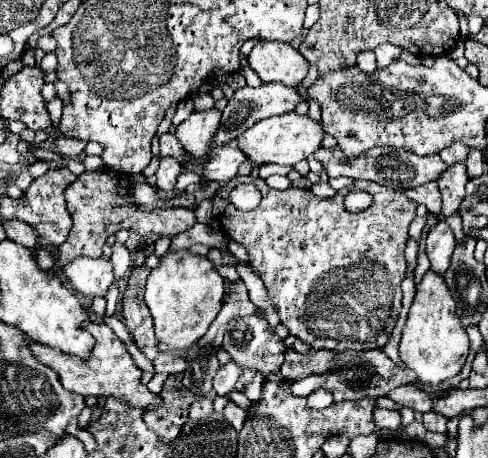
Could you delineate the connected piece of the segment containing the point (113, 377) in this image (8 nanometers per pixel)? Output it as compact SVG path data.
M93 320L83 322L83 326L95 338L95 346L93 346L89 358L77 358L77 356L65 354L61 350L41 346L37 342L29 342L31 354L35 354L35 358L39 358L39 362L45 362L45 366L51 366L51 370L55 370L59 374L59 380L63 382L65 390L71 390L81 396L103 396L103 398L113 396L113 398L127 402L129 406L143 408L143 410L157 408L159 396L149 392L147 386L141 382L141 370L135 366L131 354L127 352L125 344L115 336L115 332L107 324L93 322Z

